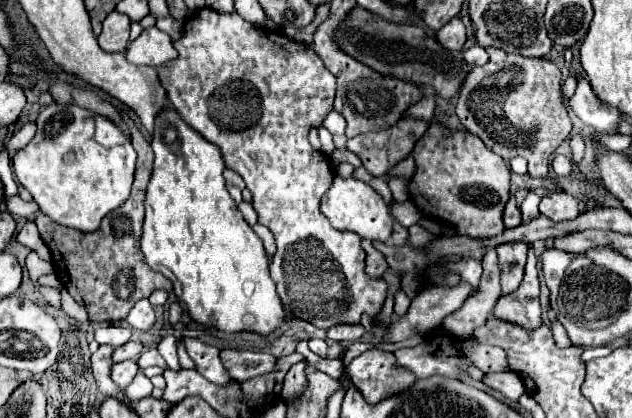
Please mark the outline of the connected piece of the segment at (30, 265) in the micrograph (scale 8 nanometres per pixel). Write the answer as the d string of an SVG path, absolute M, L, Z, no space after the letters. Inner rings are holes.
M30 252L30 254L28 254L28 258L26 258L26 268L28 268L28 274L30 274L30 280L32 280L34 288L40 286L40 284L38 284L38 278L40 278L42 274L50 274L50 272L54 270L52 264L40 260L36 252Z

